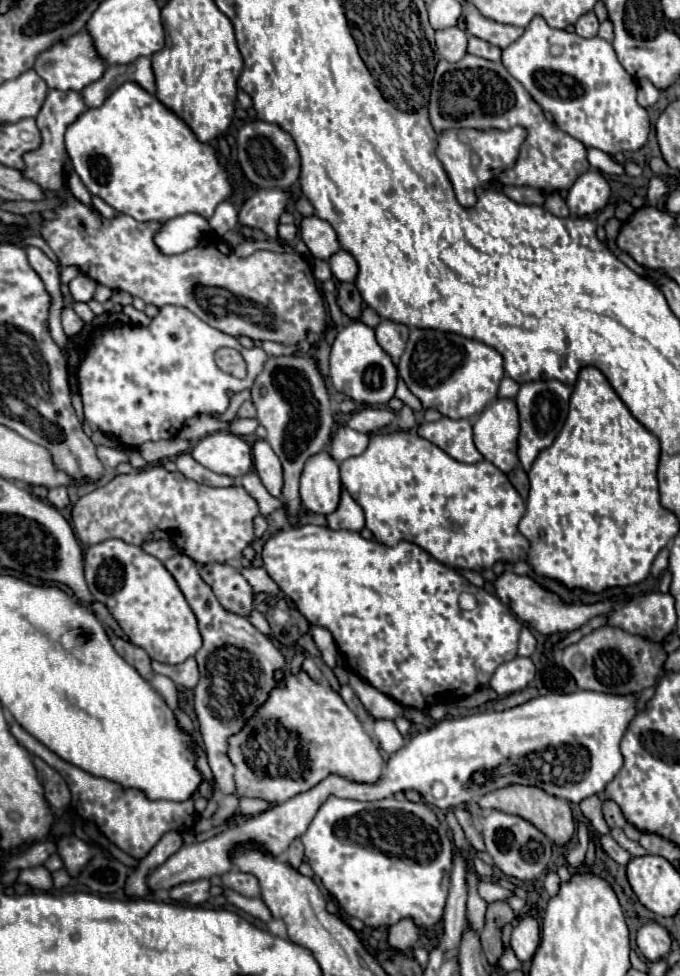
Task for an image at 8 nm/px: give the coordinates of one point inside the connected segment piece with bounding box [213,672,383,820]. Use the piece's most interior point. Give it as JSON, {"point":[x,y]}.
{"point":[304,732]}

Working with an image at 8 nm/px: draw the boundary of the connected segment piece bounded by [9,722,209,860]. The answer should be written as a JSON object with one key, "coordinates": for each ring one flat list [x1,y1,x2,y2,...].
{"coordinates":[[9,722,9,732,13,734,13,738,27,748,31,754,43,758,51,768,55,768,57,772,61,772,61,776,67,780,69,790,71,790,71,806,73,810,85,818,85,820,93,820,97,822,99,830,103,830,109,838,109,842,113,842,117,848,121,848,123,852,131,854,133,858,141,860,143,856,147,856,147,852,159,842,159,838,165,832,185,832,191,830,195,826,195,798,203,798,209,792,209,782,203,778,203,784,199,784,199,792,195,792,195,796,191,796,191,800,183,800,183,802,171,802,171,800,149,800,141,790,137,788,123,788,117,782,111,782,107,778,97,778,69,762,65,762,63,758,59,758,55,752,51,752,47,746,43,746,37,738,33,738,29,732,25,732,17,722]]}

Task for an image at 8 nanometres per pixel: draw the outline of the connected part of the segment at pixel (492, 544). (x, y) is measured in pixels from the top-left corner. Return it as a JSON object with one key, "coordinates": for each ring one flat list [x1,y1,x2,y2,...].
{"coordinates":[[389,432,371,434,367,450,361,456,341,462,339,468,343,486,365,512,365,526,373,532,377,542,385,546,395,546,397,542,407,540,421,546,447,566,475,572,487,570,495,562,515,564,527,560,531,544,517,530,517,522,525,512,525,502,507,476,487,460,479,464,463,464,413,432]]}

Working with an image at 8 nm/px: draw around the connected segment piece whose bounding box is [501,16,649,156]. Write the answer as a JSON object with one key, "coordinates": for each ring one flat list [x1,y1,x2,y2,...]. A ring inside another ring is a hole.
{"coordinates":[[535,16,525,28,523,36,503,50,501,62,509,70,509,74,519,80,523,88,539,102,539,106,555,118,557,126,569,136,583,142,587,148,599,148,605,154,613,156,625,150,639,150,647,142,649,116,645,108,637,104,635,78,629,76,619,64,611,42,599,36,583,38,577,32,549,28,541,16]]}

